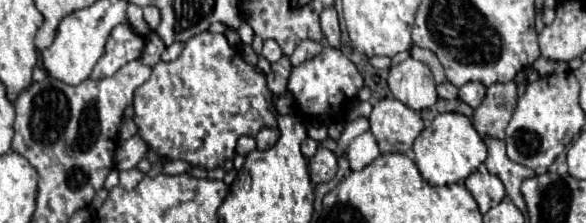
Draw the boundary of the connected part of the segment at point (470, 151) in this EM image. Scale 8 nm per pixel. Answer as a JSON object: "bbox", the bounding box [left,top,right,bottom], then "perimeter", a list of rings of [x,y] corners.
{"bbox":[413,113,487,185],"perimeter":[[[439,113],[433,123],[429,123],[413,145],[415,163],[423,179],[431,185],[451,185],[467,179],[487,157],[487,147],[479,133],[475,131],[469,117],[461,113]]]}

